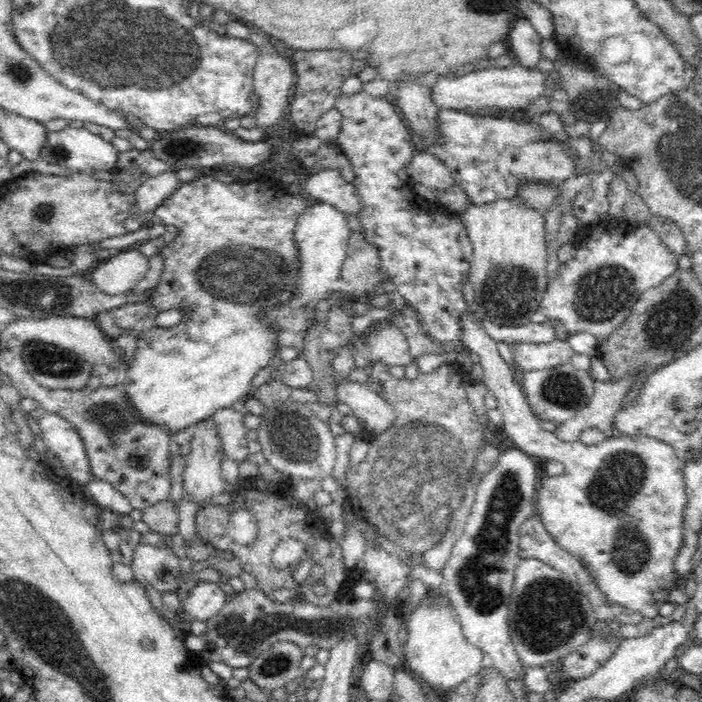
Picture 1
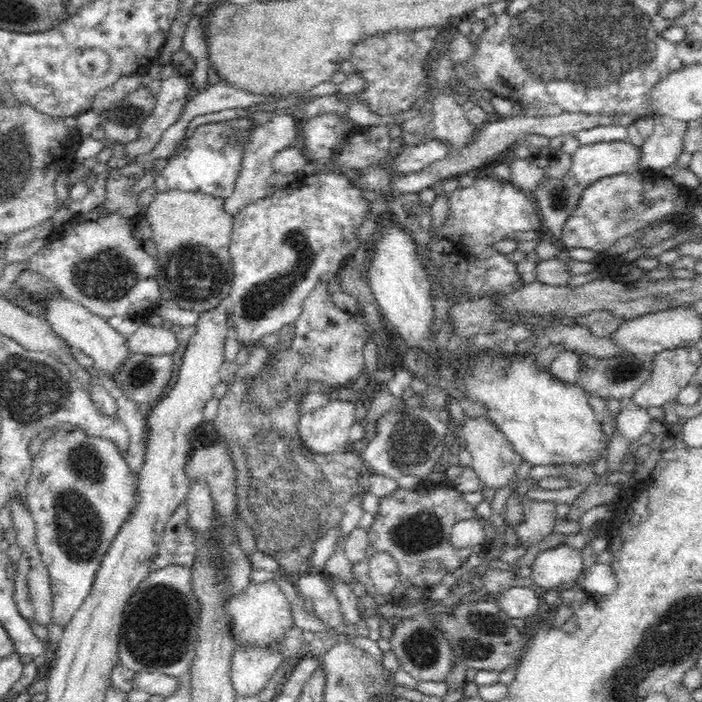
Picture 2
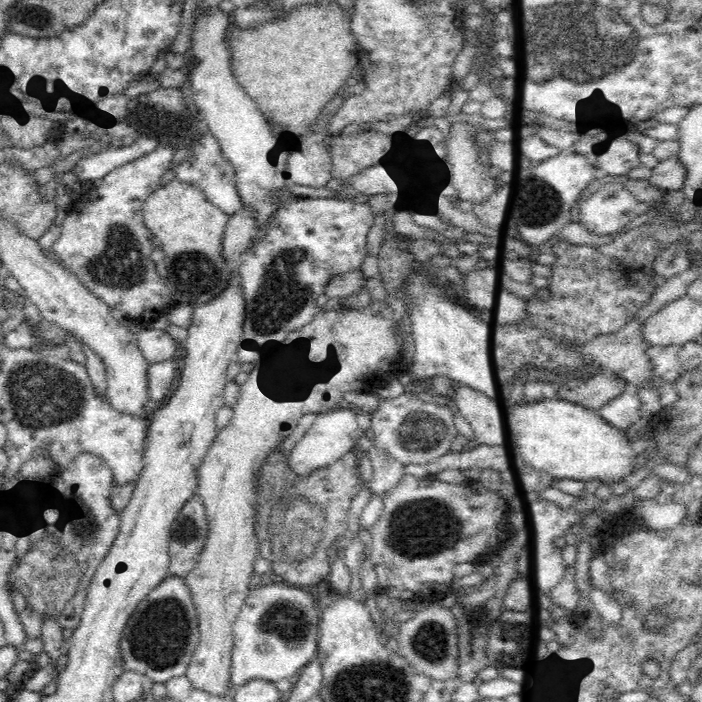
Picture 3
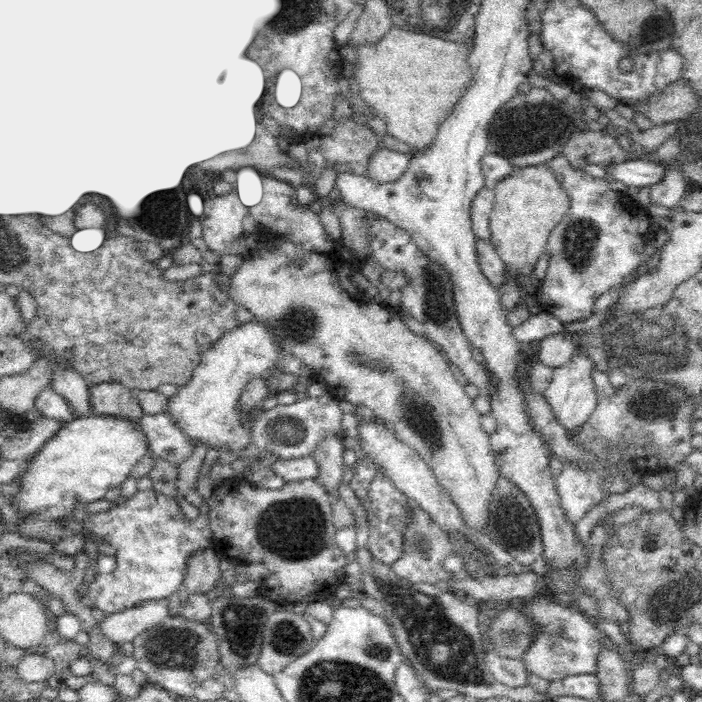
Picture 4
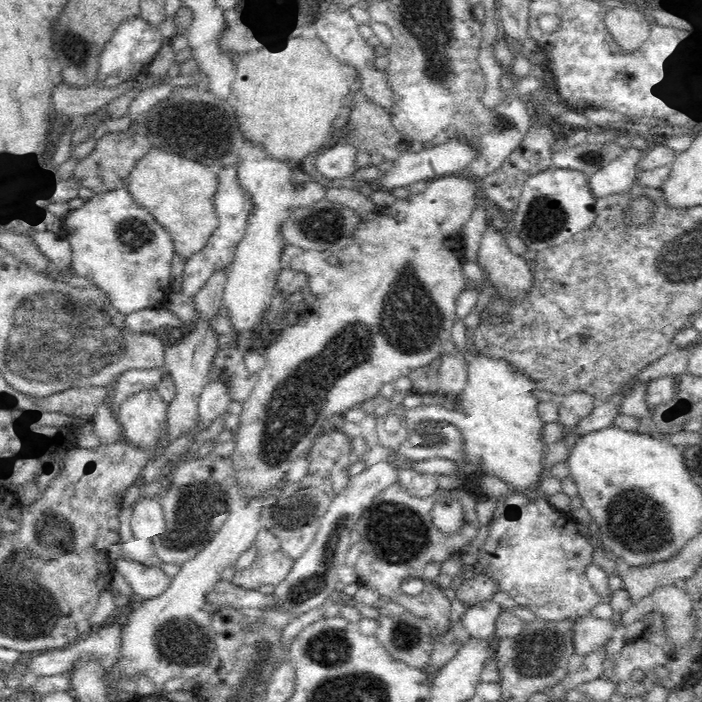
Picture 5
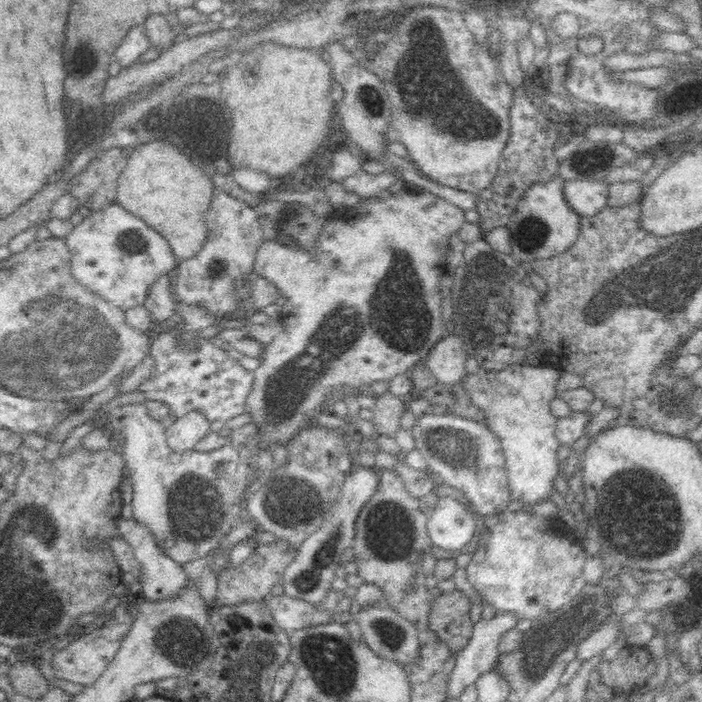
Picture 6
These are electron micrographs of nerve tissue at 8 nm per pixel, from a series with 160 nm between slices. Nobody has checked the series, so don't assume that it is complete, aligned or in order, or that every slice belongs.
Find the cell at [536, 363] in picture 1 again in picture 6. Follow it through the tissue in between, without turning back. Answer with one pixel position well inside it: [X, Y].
[43, 338]

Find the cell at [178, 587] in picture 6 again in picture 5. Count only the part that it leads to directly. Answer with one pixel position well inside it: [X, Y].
[147, 527]

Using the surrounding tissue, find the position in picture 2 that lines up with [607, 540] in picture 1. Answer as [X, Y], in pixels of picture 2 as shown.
[101, 538]

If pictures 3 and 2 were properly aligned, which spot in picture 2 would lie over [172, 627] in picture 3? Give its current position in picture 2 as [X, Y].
[166, 626]

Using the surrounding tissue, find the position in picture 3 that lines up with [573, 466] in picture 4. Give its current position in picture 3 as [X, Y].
[133, 466]

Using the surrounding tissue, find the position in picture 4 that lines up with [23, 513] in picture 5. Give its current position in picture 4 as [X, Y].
[686, 516]

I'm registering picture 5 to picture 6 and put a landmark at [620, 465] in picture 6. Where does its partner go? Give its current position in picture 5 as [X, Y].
[621, 479]

